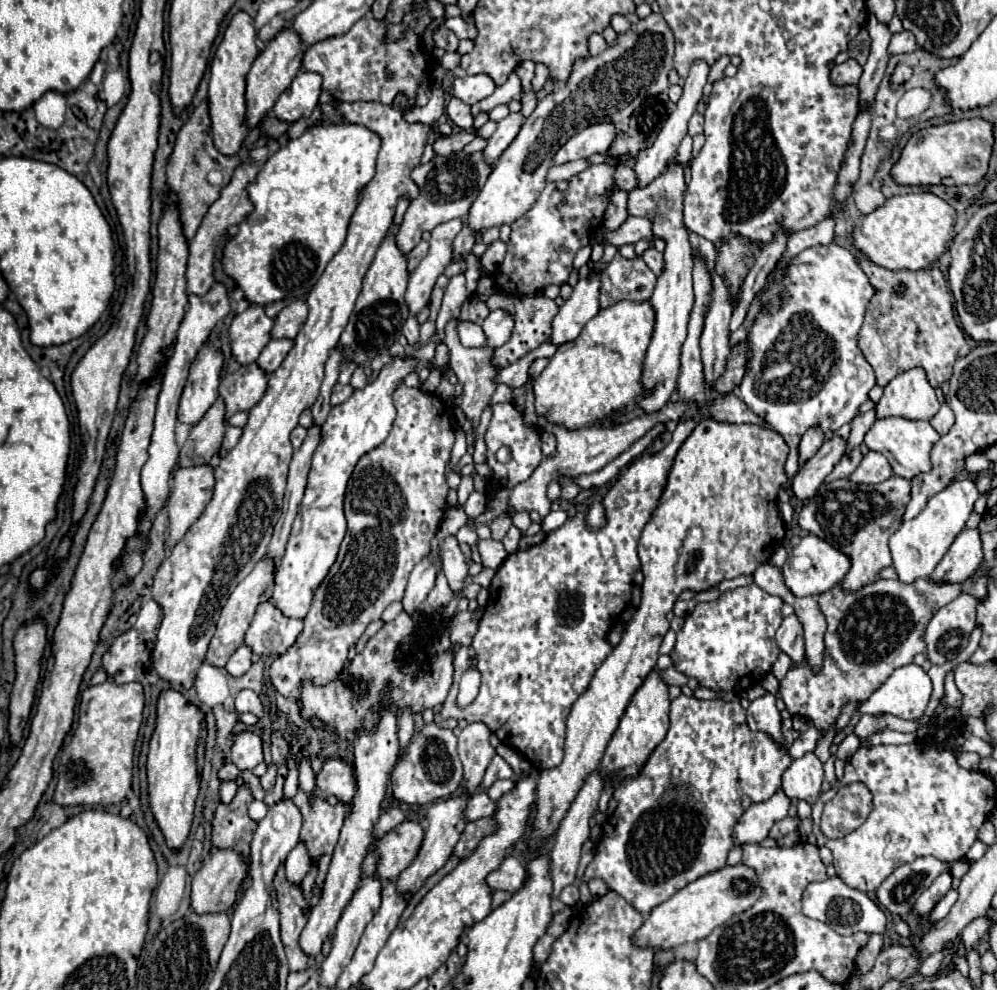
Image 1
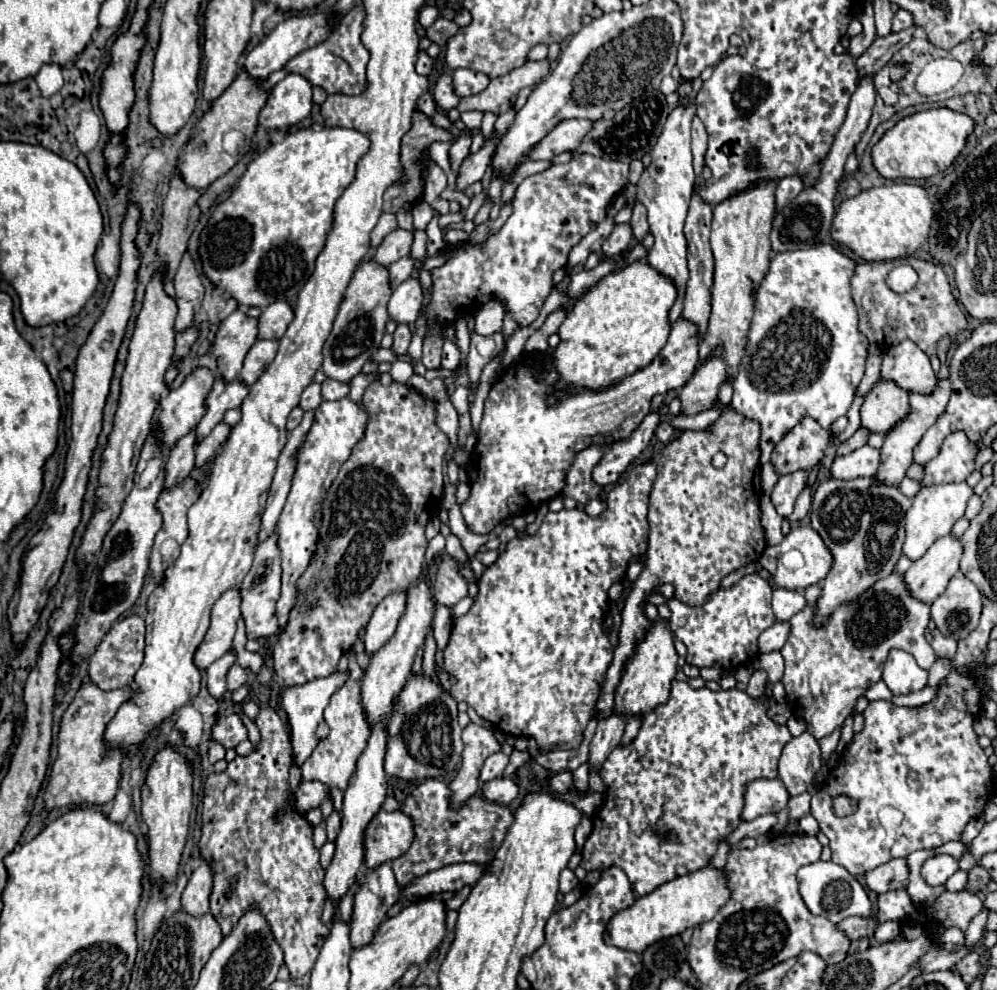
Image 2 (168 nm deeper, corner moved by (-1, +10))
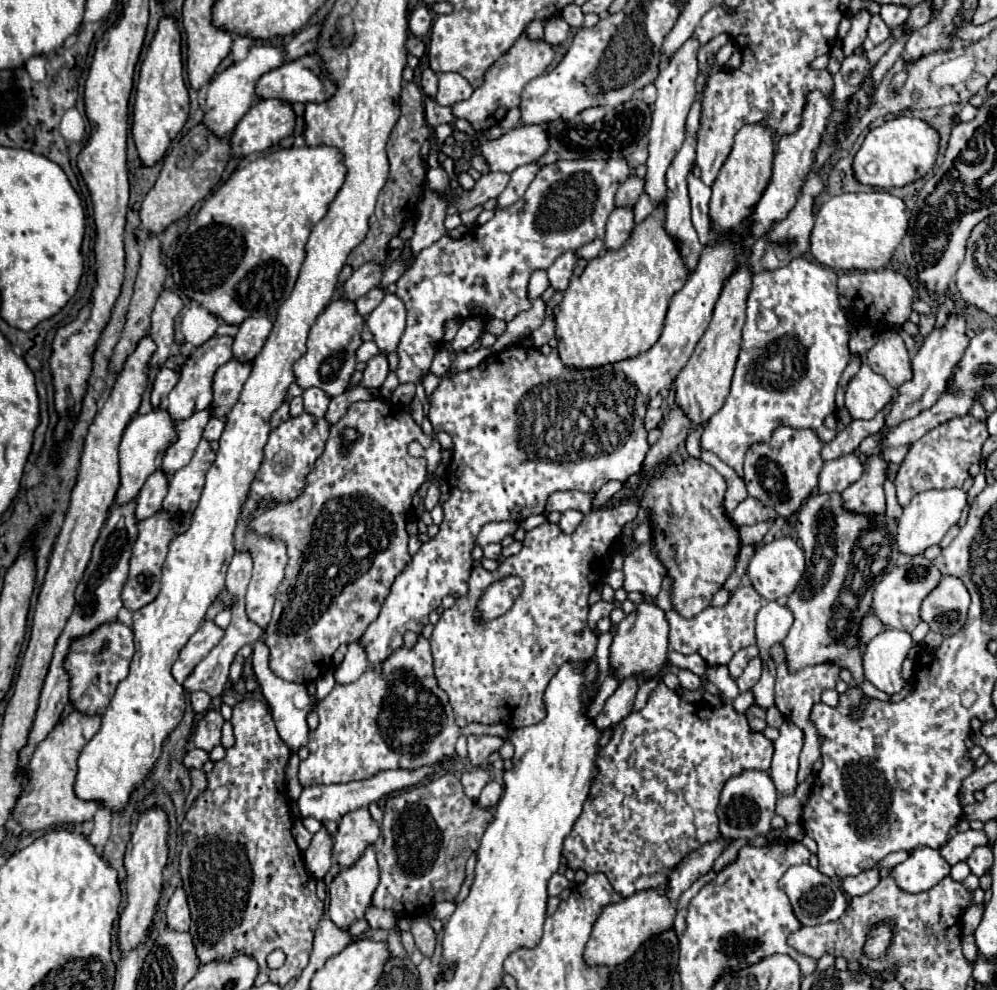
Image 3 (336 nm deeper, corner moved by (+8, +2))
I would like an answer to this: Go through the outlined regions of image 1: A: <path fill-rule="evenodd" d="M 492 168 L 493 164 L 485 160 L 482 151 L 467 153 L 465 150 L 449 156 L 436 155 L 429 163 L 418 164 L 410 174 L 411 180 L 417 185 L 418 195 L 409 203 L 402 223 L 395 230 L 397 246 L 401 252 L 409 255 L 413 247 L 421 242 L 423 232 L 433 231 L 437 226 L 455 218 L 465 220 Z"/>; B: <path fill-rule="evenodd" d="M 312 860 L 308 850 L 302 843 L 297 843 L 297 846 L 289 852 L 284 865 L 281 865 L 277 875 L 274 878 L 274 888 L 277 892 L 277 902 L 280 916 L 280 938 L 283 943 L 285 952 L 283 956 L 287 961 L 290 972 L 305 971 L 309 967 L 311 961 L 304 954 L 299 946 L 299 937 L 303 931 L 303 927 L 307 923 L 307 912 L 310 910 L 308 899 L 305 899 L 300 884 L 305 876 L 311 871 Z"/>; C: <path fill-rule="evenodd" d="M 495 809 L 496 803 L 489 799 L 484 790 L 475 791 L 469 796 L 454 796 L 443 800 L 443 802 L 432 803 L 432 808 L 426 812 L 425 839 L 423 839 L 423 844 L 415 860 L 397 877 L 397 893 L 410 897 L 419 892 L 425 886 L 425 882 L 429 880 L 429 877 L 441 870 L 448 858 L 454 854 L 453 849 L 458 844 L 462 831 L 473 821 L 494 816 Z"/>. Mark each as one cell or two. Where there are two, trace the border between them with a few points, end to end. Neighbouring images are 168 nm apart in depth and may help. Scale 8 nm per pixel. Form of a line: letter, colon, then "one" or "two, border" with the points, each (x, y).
A: one
B: two, border (284, 865), (286, 879), (299, 887)
C: two, border (468, 796), (462, 814), (469, 824)

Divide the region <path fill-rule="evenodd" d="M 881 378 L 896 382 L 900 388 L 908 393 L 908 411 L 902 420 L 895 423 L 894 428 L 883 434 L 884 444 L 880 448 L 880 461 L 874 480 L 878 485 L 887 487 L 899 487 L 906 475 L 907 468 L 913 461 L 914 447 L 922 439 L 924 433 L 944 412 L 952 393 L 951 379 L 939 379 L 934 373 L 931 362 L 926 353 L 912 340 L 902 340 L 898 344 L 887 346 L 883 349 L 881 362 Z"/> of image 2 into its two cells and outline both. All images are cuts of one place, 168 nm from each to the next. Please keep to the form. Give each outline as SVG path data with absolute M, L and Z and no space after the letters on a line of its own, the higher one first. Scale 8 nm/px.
M907 339L883 349L881 378L896 382L906 392L930 393L936 385L938 375L934 373L927 354L918 348L918 345L914 344L912 340Z
M937 379L934 389L931 389L930 393L908 393L908 411L902 420L895 423L894 428L883 434L884 444L880 448L880 461L878 471L876 471L874 480L878 485L887 487L899 487L900 482L906 475L907 468L910 467L913 461L914 447L917 446L918 441L922 439L924 433L938 419L940 414L944 412L948 405L950 395L952 393L951 379Z

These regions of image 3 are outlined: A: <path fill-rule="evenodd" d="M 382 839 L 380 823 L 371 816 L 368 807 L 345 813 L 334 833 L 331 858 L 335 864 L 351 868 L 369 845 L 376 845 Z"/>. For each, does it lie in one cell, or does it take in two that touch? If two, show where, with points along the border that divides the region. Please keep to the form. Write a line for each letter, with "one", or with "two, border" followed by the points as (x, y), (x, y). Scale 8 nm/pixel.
A: one

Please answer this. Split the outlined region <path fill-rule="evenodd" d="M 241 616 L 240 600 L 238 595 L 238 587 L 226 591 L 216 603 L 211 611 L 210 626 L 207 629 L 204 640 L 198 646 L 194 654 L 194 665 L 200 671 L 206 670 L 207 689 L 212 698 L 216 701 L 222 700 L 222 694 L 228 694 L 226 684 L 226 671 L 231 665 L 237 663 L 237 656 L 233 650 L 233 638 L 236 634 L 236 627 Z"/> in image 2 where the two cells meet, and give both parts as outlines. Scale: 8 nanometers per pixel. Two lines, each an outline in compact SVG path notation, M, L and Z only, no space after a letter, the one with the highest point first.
M238 587L226 591L211 611L210 626L194 654L194 665L206 670L215 660L233 650L233 638L241 616Z
M234 650L226 652L219 660L215 660L213 664L206 669L207 689L212 698L216 701L222 700L222 694L228 694L226 684L226 671L231 665L237 663L237 656Z

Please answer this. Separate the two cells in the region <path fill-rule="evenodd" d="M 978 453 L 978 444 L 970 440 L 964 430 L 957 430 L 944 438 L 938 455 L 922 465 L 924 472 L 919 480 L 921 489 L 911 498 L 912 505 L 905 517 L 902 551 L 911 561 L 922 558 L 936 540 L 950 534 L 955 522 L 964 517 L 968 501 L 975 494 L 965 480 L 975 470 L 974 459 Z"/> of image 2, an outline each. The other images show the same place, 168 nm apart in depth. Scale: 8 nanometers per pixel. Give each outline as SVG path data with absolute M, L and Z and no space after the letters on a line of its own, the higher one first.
M957 430L948 434L942 441L938 455L922 465L924 472L921 480L919 480L920 487L965 482L975 470L974 459L978 453L978 444L970 440L964 430Z
M966 482L921 487L920 492L911 498L911 508L906 512L903 554L911 561L922 558L936 540L950 534L955 522L964 517L968 501L973 494L973 488Z

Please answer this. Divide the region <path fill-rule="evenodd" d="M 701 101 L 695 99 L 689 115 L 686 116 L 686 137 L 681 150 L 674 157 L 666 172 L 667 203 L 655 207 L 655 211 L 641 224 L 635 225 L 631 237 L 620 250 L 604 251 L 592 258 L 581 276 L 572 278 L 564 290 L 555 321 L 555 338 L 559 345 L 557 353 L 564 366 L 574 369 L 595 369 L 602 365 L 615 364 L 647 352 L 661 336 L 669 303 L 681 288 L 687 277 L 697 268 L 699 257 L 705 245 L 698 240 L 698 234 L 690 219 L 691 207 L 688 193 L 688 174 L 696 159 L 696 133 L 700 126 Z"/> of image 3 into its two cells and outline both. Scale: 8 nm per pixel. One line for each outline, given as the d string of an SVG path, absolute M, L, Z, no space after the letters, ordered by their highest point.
M695 99L690 108L689 115L686 116L685 142L683 142L681 150L674 157L672 164L669 165L669 169L666 172L666 188L668 188L668 191L664 227L667 234L677 244L684 260L685 269L689 274L697 268L699 257L701 257L701 253L705 249L705 245L701 244L698 240L698 234L693 227L692 219L690 219L691 207L687 184L688 174L692 170L696 159L696 133L700 126L701 105L700 99Z
M655 207L655 211L641 224L635 225L631 237L620 250L604 251L592 258L581 276L572 278L564 290L555 321L555 338L559 345L557 353L564 366L574 369L595 369L602 365L615 364L647 352L661 336L669 303L683 288L689 273L677 244L664 227L666 207Z

